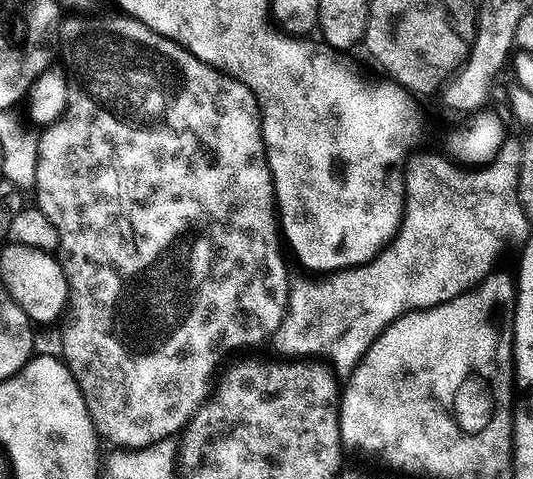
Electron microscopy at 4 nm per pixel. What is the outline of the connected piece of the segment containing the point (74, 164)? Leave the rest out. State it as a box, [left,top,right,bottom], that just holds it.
[35,16,291,451]

